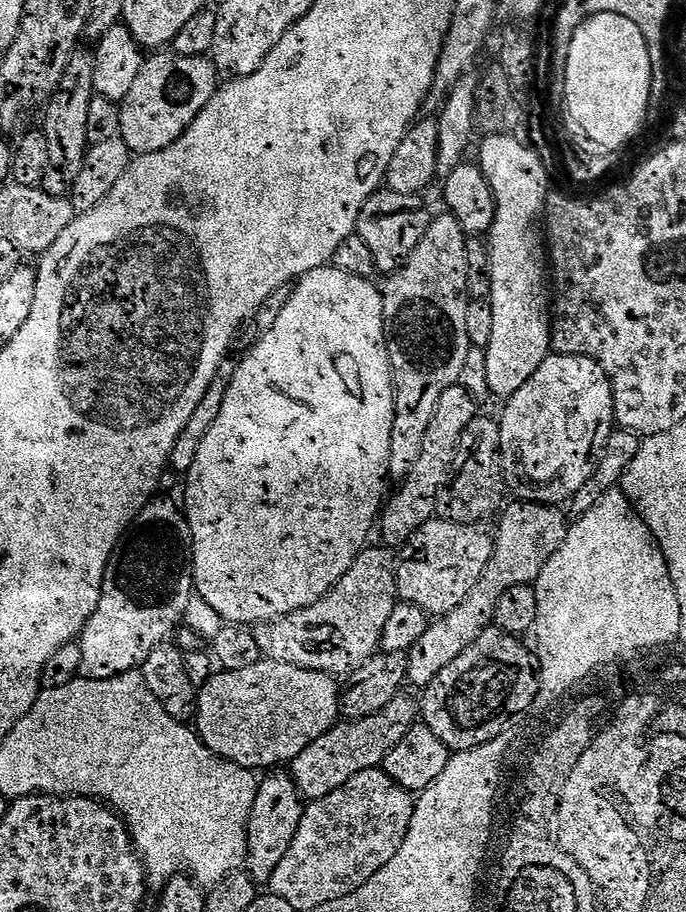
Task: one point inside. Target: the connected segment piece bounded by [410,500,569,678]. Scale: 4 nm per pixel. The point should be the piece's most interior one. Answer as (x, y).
(529, 534)

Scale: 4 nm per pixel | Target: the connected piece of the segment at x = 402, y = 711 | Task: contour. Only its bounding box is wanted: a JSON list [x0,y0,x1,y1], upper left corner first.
[290,694,418,801]

